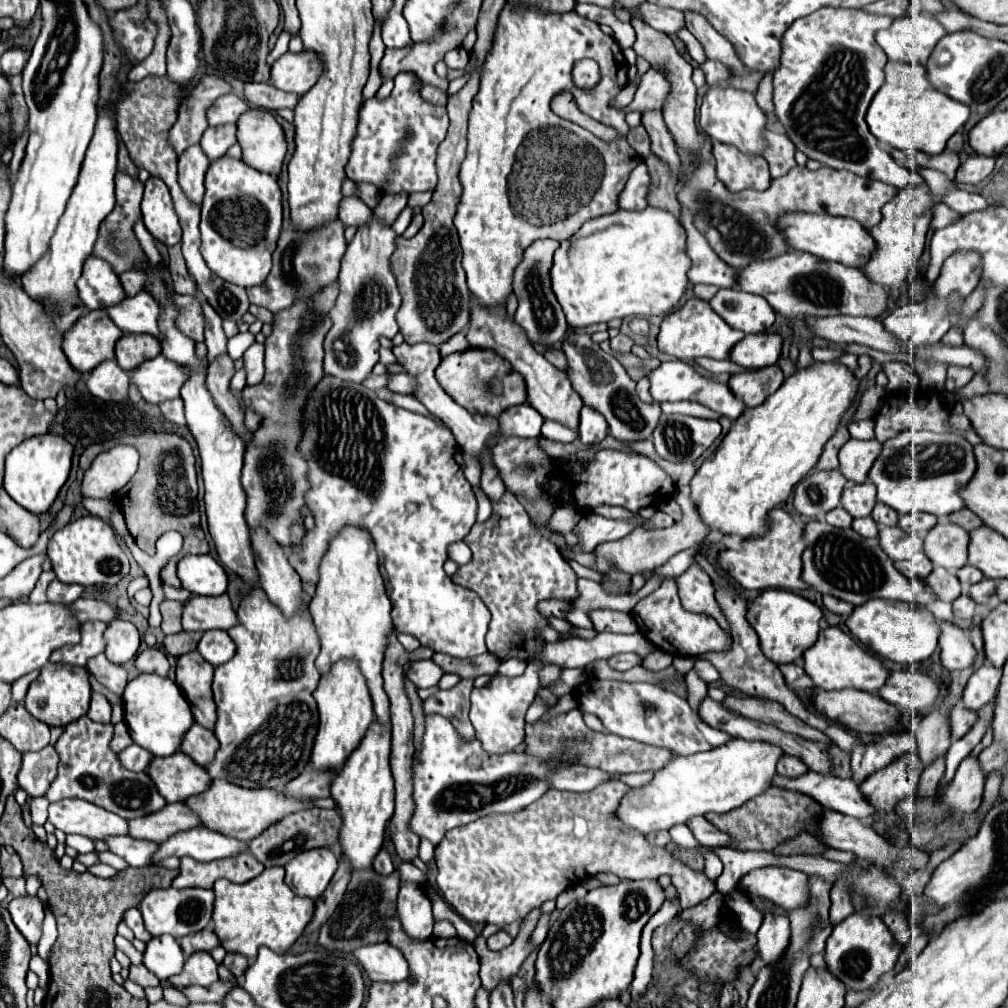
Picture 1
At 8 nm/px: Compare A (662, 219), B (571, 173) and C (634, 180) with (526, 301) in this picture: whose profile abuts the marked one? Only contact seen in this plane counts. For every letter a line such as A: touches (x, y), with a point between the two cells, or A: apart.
A: touches (554, 292)
B: touches (523, 255)
C: apart

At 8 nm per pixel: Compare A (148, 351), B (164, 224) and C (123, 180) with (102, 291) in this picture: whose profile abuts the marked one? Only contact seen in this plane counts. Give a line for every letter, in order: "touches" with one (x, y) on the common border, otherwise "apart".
A: apart
B: apart
C: touches (106, 261)

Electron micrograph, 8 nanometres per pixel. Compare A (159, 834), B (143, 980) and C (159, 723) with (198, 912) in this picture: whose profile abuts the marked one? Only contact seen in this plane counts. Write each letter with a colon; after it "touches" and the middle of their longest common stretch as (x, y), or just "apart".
A: apart
B: apart
C: apart

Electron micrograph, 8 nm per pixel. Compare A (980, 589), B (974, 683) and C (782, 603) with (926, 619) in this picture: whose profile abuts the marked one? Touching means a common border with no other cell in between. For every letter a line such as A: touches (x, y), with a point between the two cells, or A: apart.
A: apart
B: apart
C: apart

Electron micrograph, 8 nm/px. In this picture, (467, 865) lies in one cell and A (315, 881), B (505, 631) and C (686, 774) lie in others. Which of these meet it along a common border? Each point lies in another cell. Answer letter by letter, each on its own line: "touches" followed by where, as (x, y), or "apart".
A: apart
B: apart
C: touches (622, 824)

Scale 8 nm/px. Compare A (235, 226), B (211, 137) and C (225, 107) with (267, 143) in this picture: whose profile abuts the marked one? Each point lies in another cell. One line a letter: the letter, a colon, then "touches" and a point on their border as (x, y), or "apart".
A: touches (258, 169)
B: touches (236, 132)
C: touches (242, 113)

